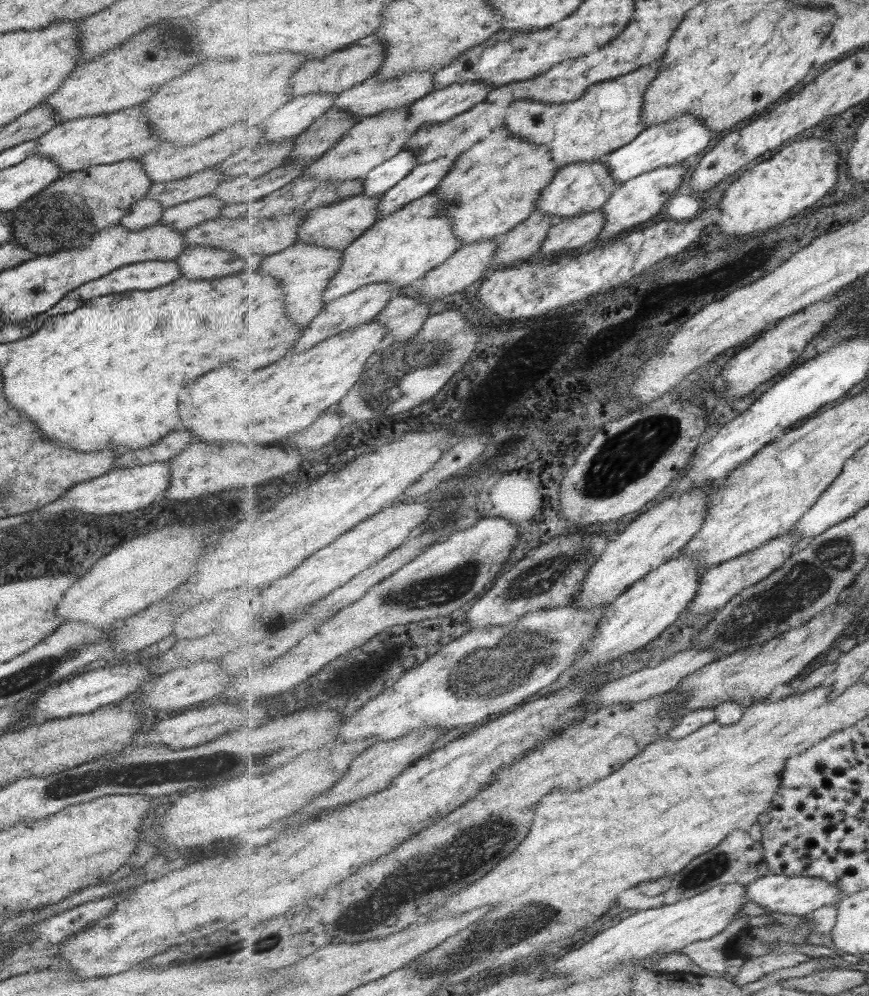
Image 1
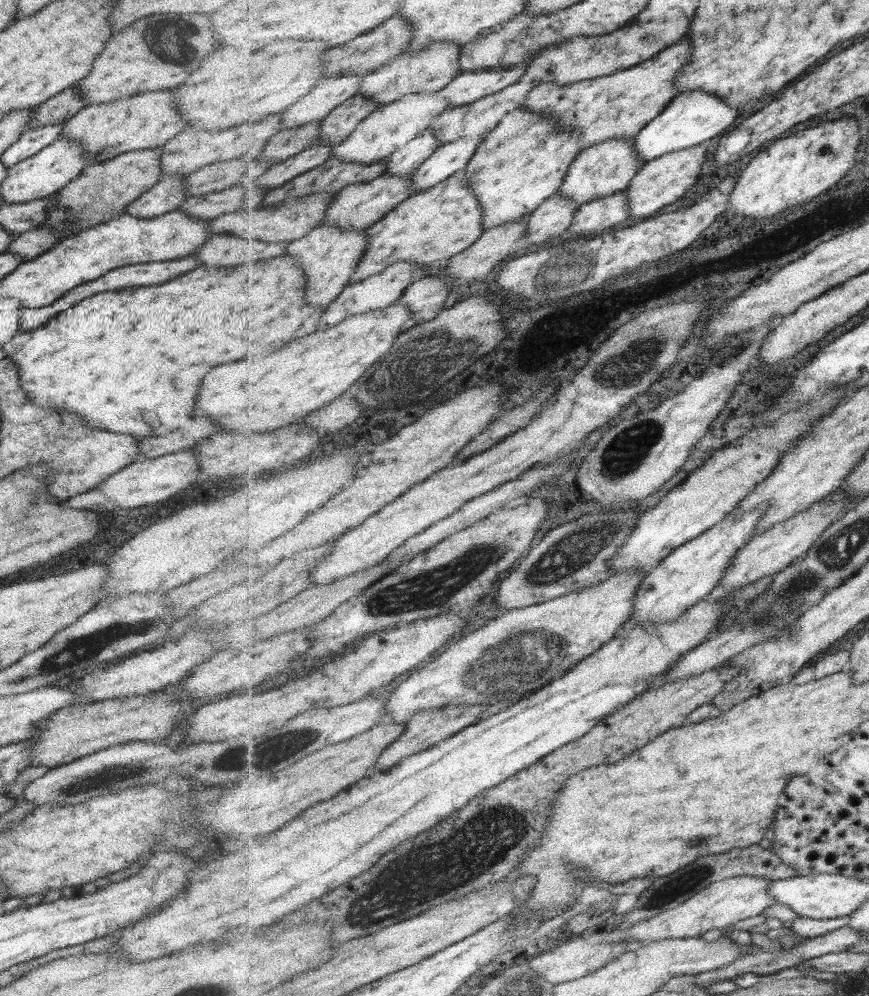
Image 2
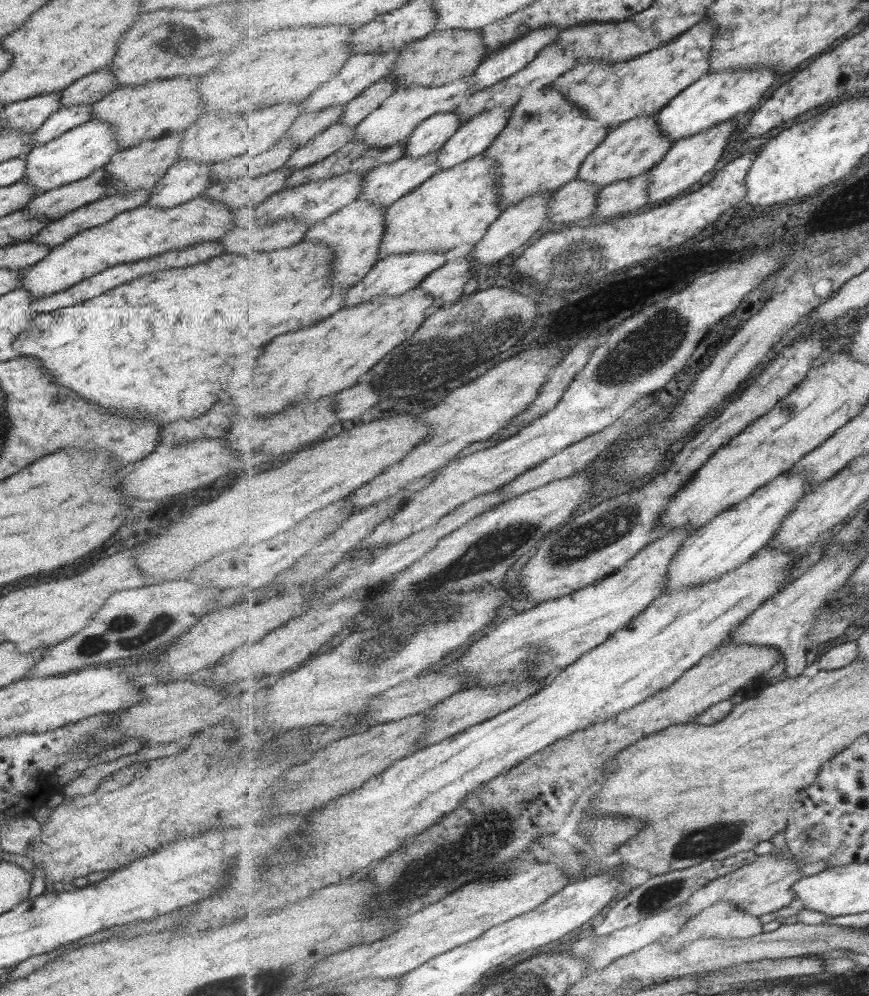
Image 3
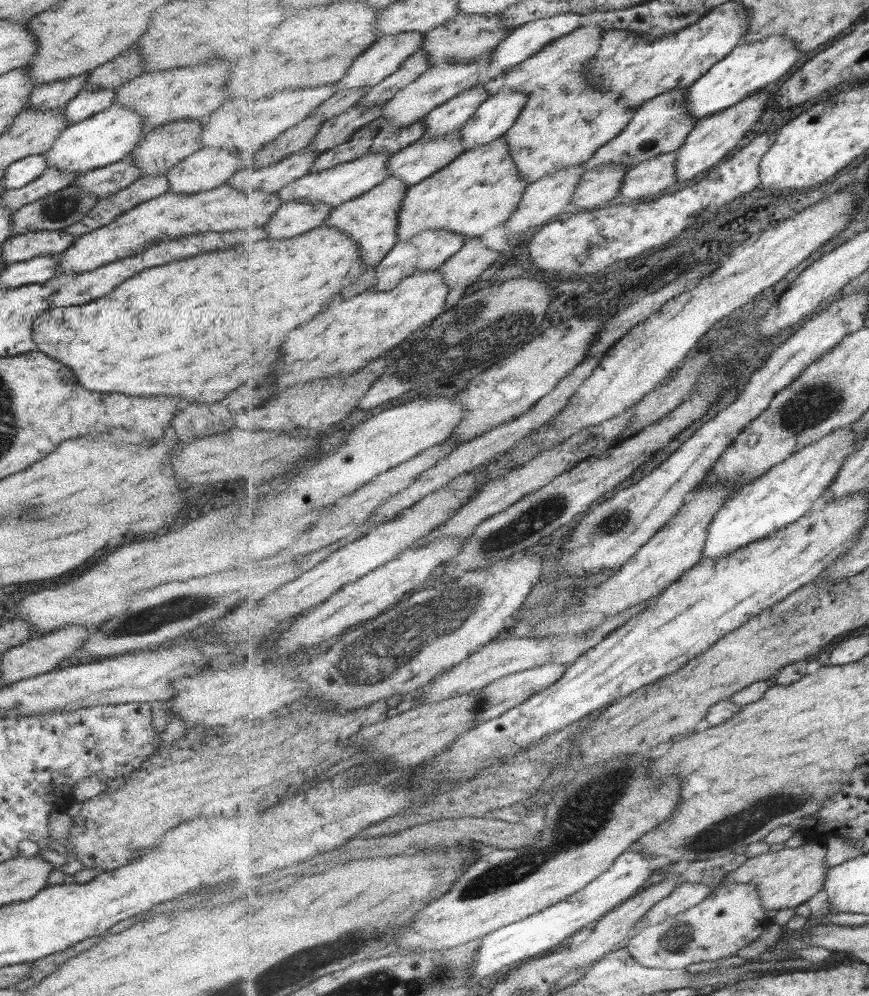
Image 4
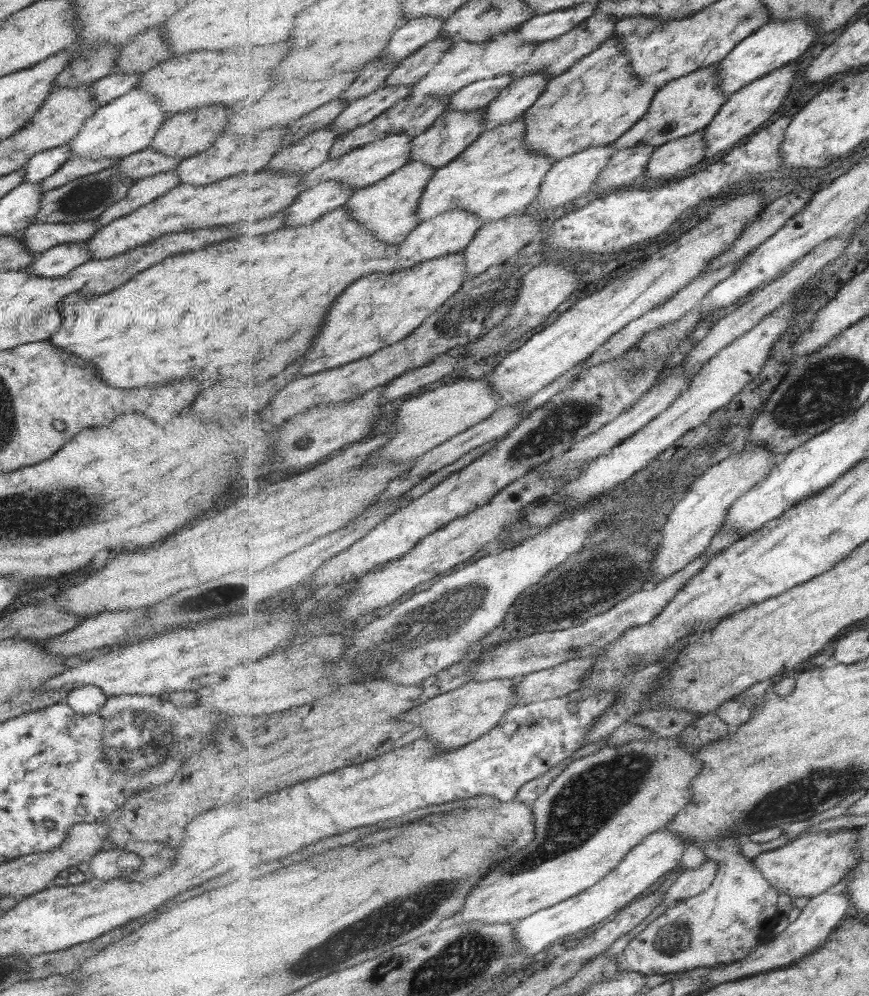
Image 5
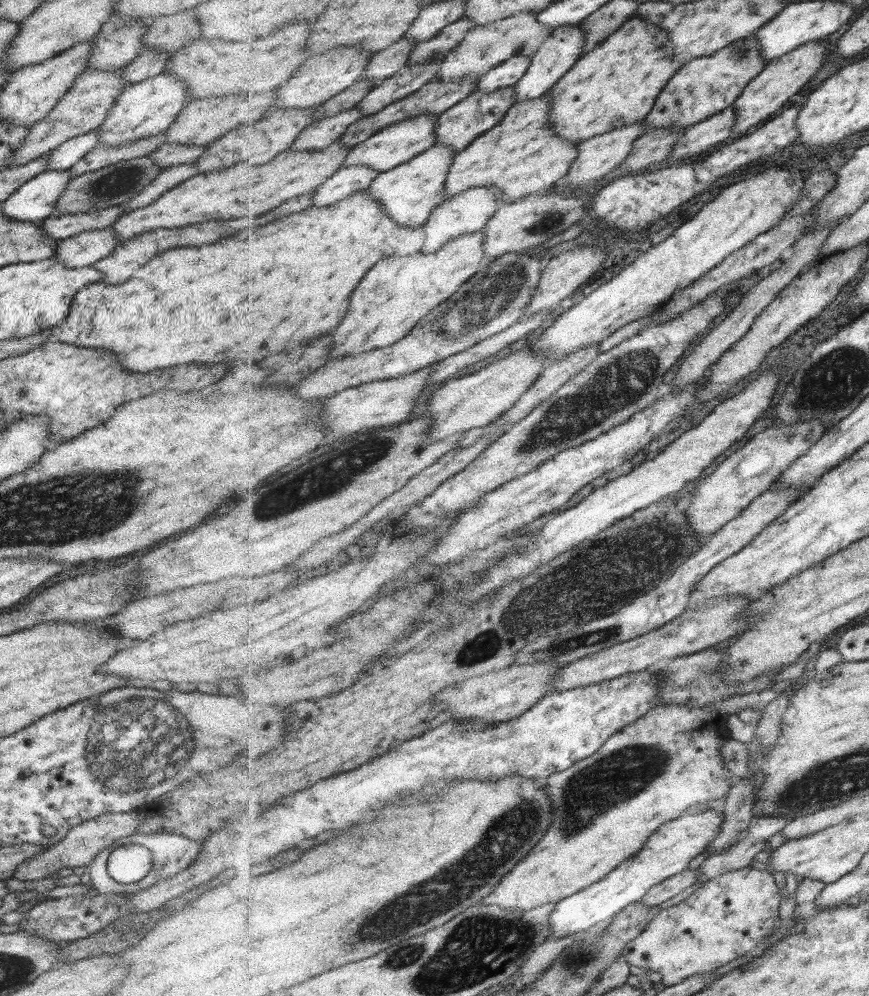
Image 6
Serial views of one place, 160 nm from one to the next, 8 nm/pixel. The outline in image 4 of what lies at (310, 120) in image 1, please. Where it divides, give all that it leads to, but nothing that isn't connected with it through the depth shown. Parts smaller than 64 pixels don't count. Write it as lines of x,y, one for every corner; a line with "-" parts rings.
417,30
413,32
402,32
394,35
383,35
366,50
362,56
355,59
354,64
347,71
347,76
334,84
337,93
343,89
354,89
361,87
373,87
386,80
391,74
401,69
403,63
416,52
422,49
426,33

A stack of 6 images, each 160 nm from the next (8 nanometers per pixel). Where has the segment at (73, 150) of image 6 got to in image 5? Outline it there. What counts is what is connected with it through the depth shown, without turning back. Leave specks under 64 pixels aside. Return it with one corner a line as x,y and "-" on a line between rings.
69,145
48,148
34,154
24,164
24,181
41,181
51,176
69,157

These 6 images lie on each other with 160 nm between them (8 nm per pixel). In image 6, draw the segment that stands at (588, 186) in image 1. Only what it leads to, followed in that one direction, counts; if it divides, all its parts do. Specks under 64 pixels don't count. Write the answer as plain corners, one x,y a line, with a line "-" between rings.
755,34
733,41
710,57
704,56
688,62
657,98
654,109
643,121
645,130
651,130
651,127
671,130
679,126
687,128
689,125
707,120
715,113
719,114
737,102
747,85
763,73
765,66
767,65
762,55
762,46

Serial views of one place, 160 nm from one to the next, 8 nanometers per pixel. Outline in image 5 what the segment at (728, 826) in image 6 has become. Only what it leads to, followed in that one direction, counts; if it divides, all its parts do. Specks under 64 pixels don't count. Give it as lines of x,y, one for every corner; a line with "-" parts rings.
725,838
700,844
700,850
718,862
713,884
687,902
667,908
625,947
622,961
630,970
650,974
683,974
687,970
716,967
732,961
742,961
753,953
759,938
768,930
771,920
779,914
779,893
775,885
741,854
743,839

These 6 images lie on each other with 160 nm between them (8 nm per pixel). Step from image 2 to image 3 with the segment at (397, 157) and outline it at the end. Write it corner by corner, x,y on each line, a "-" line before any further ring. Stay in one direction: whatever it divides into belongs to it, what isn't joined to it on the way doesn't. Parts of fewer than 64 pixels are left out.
454,112
434,114
420,122
406,143
407,157
421,158
439,152
462,125
461,117

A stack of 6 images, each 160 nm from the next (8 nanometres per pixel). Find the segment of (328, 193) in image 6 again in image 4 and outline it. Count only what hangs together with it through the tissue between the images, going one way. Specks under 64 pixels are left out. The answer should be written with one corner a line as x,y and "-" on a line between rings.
285,202
275,211
274,217
265,228
269,238
291,238
291,236
302,235
323,225
332,209
327,204

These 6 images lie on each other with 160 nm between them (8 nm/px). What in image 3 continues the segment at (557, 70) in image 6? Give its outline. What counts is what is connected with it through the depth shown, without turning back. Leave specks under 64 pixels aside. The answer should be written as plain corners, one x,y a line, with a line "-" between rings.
487,110
462,123
459,131
447,140
437,155
440,171
484,154
510,122
512,110

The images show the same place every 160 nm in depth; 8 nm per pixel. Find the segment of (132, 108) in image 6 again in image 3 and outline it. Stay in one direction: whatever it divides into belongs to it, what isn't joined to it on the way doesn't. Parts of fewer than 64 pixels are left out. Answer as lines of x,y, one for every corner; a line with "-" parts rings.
91,118
63,132
58,138
35,145
24,157
26,167
21,181
33,185
36,194
39,194
89,176
94,170
103,168
120,151
120,144
113,136
113,131
113,124

